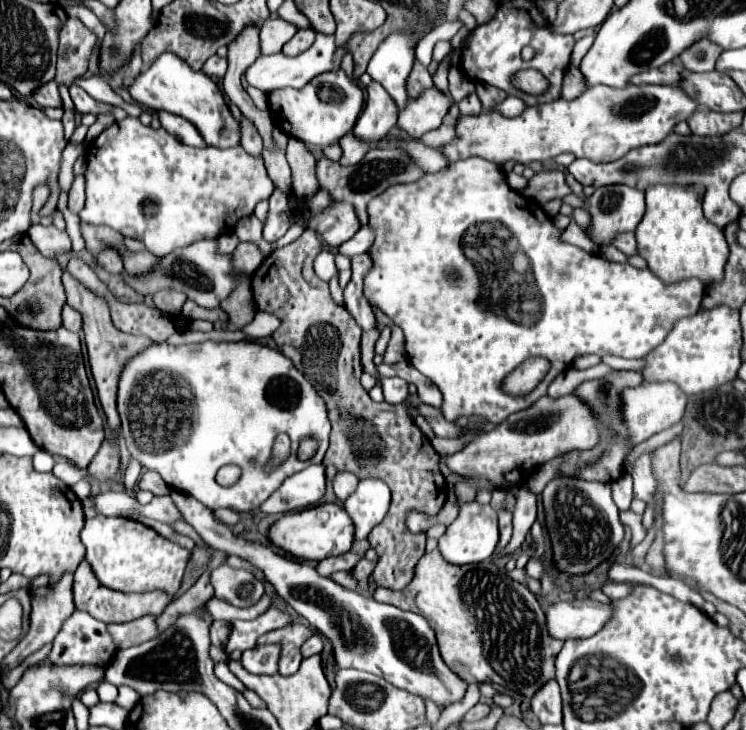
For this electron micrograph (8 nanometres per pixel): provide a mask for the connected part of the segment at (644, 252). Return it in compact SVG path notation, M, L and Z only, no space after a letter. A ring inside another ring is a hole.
M655 184L645 190L647 210L641 224L635 230L639 256L649 264L649 270L663 282L679 282L683 278L699 278L703 284L719 282L723 266L729 256L725 234L719 226L713 226L701 210L701 198L705 188L701 186L665 186Z

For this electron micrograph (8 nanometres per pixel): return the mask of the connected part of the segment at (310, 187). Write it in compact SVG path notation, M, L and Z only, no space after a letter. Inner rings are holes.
M289 138L287 162L293 172L293 192L299 194L305 202L311 200L319 190L319 182L315 176L315 168L317 168L315 156L305 150L305 144L301 140Z

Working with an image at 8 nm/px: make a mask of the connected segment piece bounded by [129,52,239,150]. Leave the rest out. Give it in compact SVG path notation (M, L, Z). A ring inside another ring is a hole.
M165 52L159 58L155 58L147 70L141 70L139 76L133 80L133 84L129 86L129 94L141 106L149 106L151 110L173 112L177 116L187 118L201 132L203 140L209 146L223 150L239 144L239 124L233 120L229 112L223 92L209 76L191 70L185 64L185 60L177 58L175 54Z

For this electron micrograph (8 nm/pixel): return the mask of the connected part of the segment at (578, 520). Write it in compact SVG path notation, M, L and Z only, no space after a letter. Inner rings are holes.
M557 474L541 492L545 508L545 526L551 540L553 564L557 572L583 576L599 564L613 558L619 548L625 528L619 520L619 510L611 498L611 484L587 482L583 478Z

